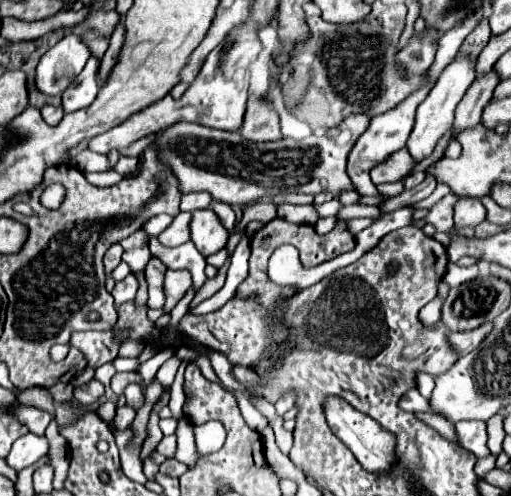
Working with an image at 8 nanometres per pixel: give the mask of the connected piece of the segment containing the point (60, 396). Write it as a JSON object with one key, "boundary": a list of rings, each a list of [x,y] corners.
{"boundary":[[[55,384],[49,388],[49,392],[53,394],[57,406],[67,402],[67,400],[73,400],[73,386],[69,386],[69,384]]]}

